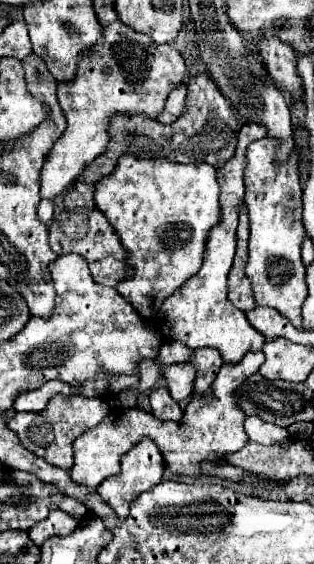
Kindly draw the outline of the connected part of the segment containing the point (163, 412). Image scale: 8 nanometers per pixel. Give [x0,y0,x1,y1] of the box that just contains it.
[150,388,182,420]

